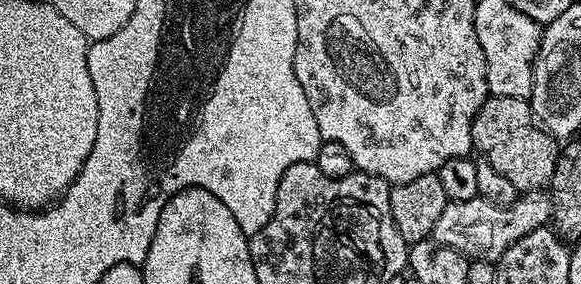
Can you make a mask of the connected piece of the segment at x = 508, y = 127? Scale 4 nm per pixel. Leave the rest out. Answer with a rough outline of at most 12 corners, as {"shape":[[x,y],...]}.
{"shape":[[490,95],[473,147],[521,194],[555,174],[558,141],[528,99]]}

